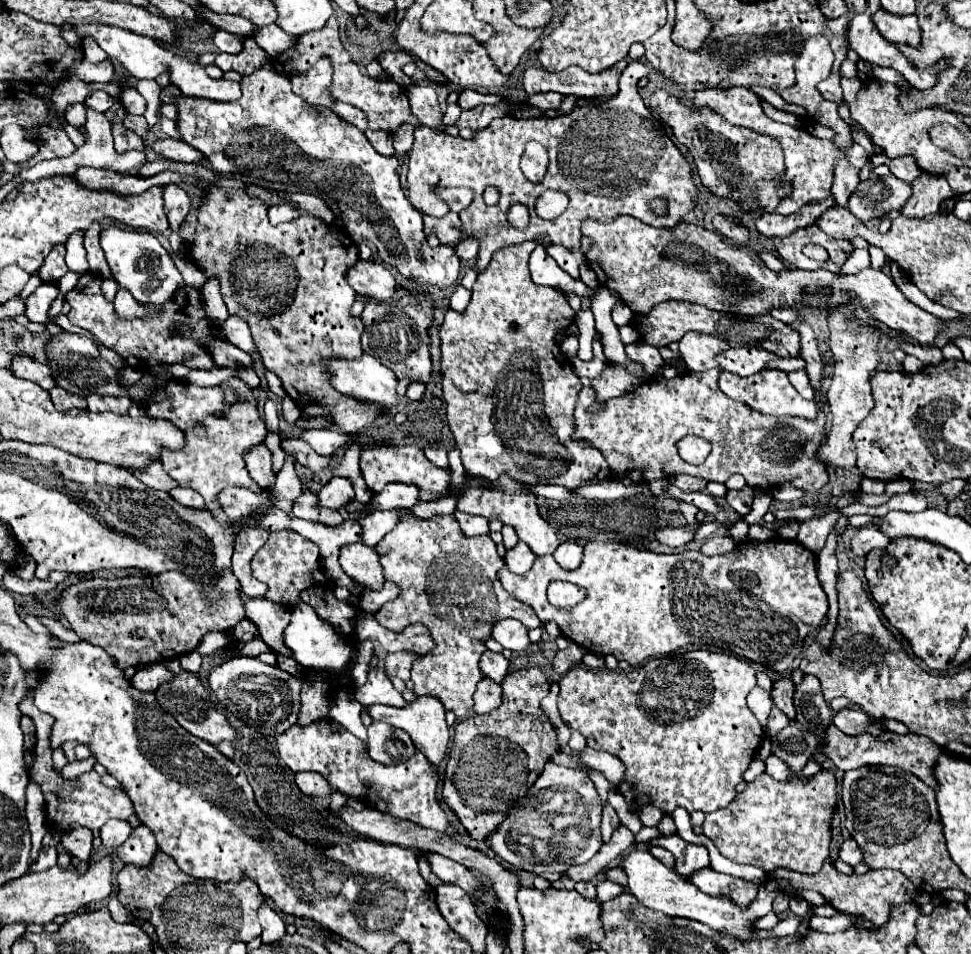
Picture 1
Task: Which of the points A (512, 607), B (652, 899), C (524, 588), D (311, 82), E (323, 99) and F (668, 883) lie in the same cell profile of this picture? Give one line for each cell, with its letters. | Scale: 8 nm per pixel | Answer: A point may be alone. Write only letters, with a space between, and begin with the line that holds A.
A
B F
C
D E

